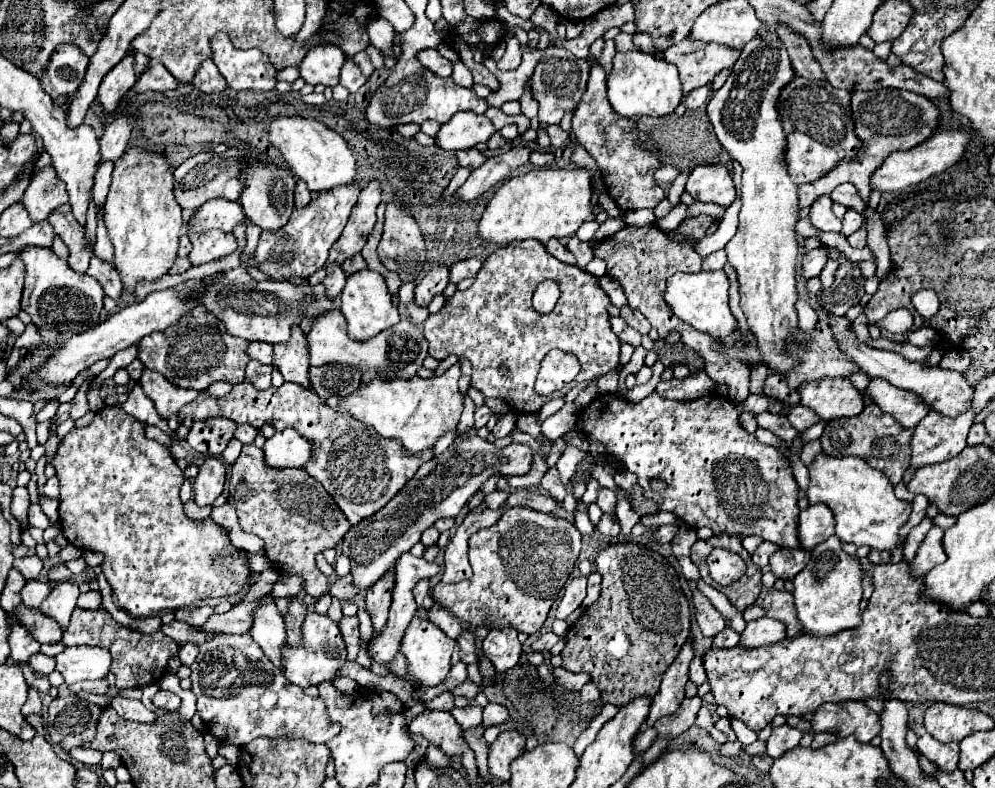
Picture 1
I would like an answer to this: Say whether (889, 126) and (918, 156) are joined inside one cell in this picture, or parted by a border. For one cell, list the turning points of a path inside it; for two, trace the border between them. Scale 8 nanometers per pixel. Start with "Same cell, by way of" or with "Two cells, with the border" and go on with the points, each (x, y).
Two cells, with the border (870, 190), (870, 176), (891, 153), (912, 149), (919, 145), (919, 143), (926, 141), (929, 137), (932, 137), (934, 133)

